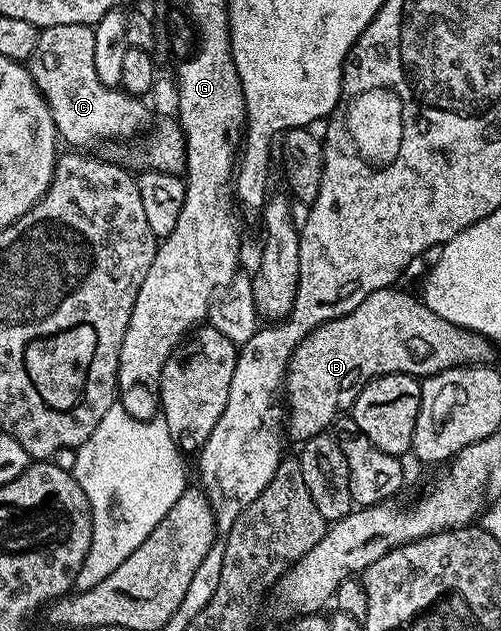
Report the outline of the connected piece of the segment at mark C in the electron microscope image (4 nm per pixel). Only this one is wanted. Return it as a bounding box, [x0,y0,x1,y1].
[30,24,148,146]

